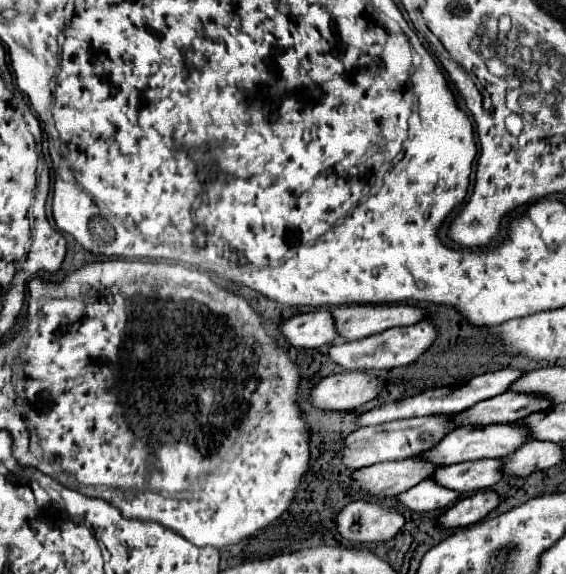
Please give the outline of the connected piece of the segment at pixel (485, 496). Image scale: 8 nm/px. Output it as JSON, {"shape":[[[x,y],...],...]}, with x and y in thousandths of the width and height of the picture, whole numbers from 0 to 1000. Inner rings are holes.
{"shape":[[[869,852],[845,855],[837,862],[809,869],[795,887],[788,887],[774,901],[770,915],[781,922],[806,922],[806,918],[837,915],[848,904],[855,904],[866,890],[873,890],[880,876],[883,876],[883,866],[876,855],[869,855]]]}

